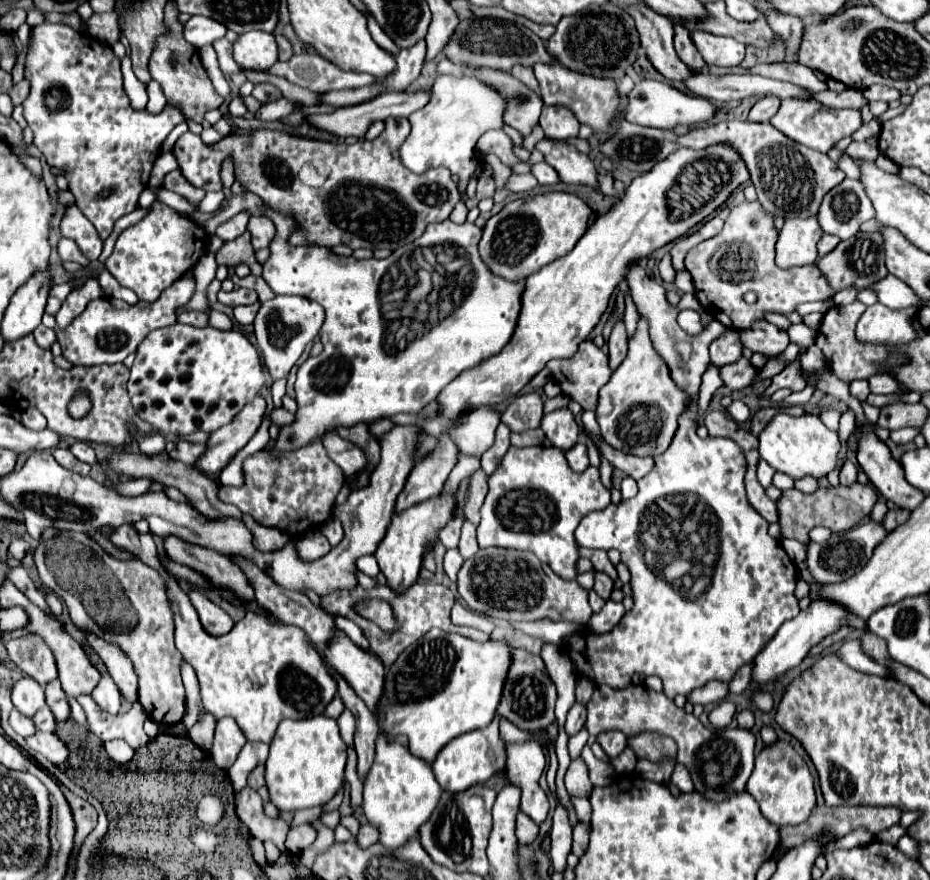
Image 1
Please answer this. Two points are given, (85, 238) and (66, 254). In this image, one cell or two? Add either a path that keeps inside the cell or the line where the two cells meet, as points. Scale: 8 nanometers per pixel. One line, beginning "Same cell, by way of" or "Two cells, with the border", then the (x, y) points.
Two cells, with the border (63, 236), (68, 237), (69, 239), (72, 239), (75, 243), (77, 243), (79, 249), (81, 249), (81, 253), (83, 253), (83, 255), (90, 262)

